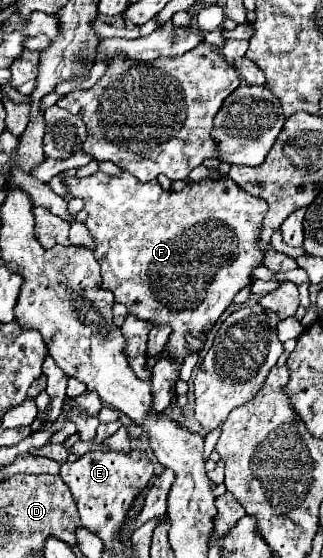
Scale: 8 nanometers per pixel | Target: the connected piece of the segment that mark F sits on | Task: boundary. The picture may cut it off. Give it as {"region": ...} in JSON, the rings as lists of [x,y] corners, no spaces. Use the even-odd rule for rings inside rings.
{"region":[[[97,172],[97,174],[93,174],[93,176],[81,178],[81,180],[79,180],[79,178],[65,178],[65,176],[61,174],[61,178],[65,180],[65,184],[67,184],[67,188],[69,188],[69,194],[73,194],[73,196],[85,200],[85,210],[87,210],[87,214],[89,214],[87,220],[85,220],[85,226],[87,226],[89,234],[93,236],[93,240],[95,240],[95,258],[97,258],[97,262],[101,264],[103,288],[111,290],[111,292],[115,294],[115,302],[125,304],[125,306],[129,308],[129,314],[131,314],[131,316],[137,316],[139,320],[149,320],[149,322],[155,324],[155,326],[167,324],[167,326],[173,328],[173,332],[171,332],[171,336],[169,336],[169,342],[167,342],[167,348],[165,348],[165,352],[171,354],[171,360],[159,360],[159,362],[155,364],[155,368],[153,368],[153,380],[151,380],[151,382],[153,382],[153,384],[151,384],[151,386],[153,386],[153,388],[151,388],[151,396],[153,396],[151,410],[153,410],[153,412],[163,412],[163,410],[169,406],[169,402],[171,402],[171,388],[173,388],[173,384],[175,384],[177,378],[179,378],[179,376],[177,376],[177,370],[181,368],[183,358],[189,354],[187,342],[185,342],[185,334],[187,334],[187,332],[199,334],[199,332],[203,332],[203,330],[209,330],[209,328],[219,320],[219,316],[225,312],[225,308],[231,304],[233,296],[235,296],[241,288],[245,288],[245,286],[251,282],[251,270],[257,268],[257,266],[263,262],[263,254],[259,252],[257,240],[259,240],[259,234],[261,234],[261,222],[263,222],[265,212],[267,212],[269,206],[265,204],[265,200],[259,200],[259,198],[255,198],[255,196],[249,196],[245,190],[237,188],[237,184],[233,184],[233,180],[229,180],[229,178],[219,180],[219,182],[205,178],[205,180],[193,182],[191,186],[183,188],[180,192],[163,190],[157,180],[147,182],[147,184],[141,184],[141,182],[139,182],[133,174],[129,174],[129,172],[121,172],[119,176],[111,176],[111,174]]]}

